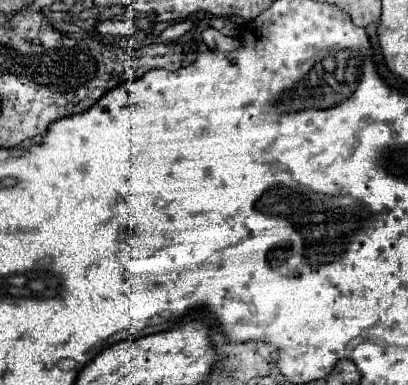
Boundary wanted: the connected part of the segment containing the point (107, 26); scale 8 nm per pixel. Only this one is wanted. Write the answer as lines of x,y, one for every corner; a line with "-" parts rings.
133,19
126,21
104,21
96,25
97,32
113,36
131,36
138,31
138,27

